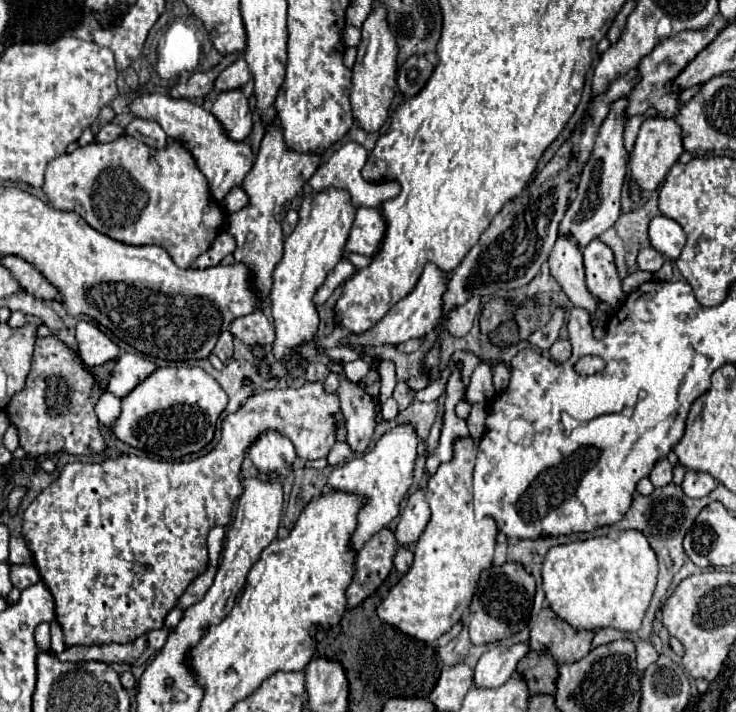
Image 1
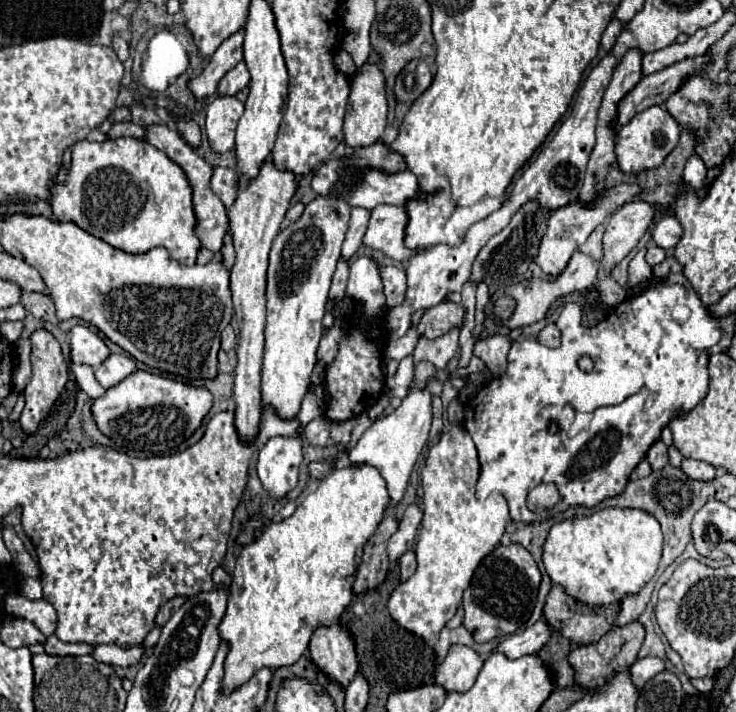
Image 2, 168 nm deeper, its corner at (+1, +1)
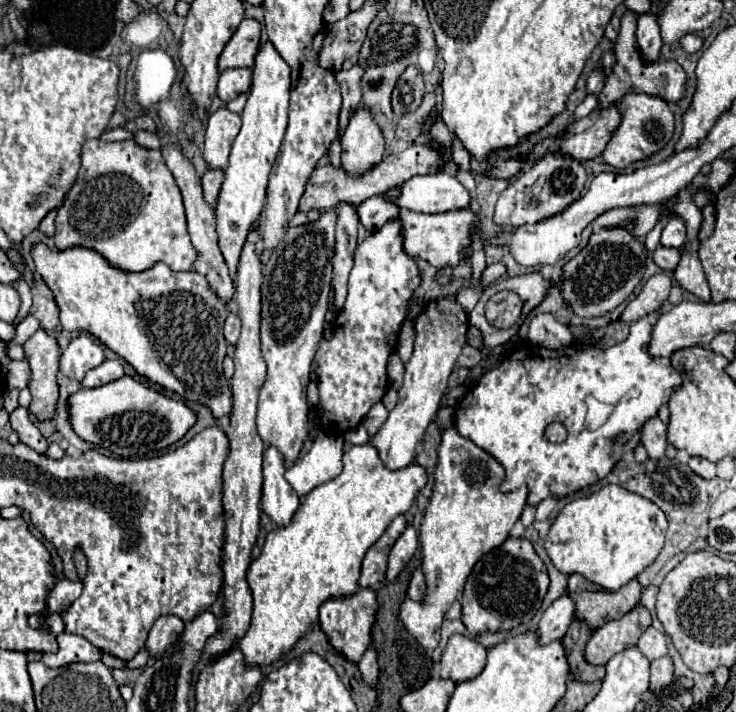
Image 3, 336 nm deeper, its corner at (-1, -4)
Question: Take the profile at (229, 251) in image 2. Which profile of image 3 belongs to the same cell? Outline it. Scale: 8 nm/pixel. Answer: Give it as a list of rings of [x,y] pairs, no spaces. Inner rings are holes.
[[[266,41],[260,43],[256,61],[254,61],[254,79],[250,95],[242,113],[242,129],[232,145],[230,163],[224,171],[224,183],[218,195],[216,215],[218,215],[218,243],[230,273],[236,273],[242,245],[246,241],[252,223],[260,217],[266,203],[266,185],[268,173],[276,161],[286,123],[288,123],[288,99],[290,99],[290,67],[278,55],[276,47]]]

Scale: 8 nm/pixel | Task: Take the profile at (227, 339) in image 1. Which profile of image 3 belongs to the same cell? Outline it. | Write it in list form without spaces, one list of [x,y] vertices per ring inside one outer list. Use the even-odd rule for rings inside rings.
[[[230,313],[228,319],[226,319],[226,325],[224,325],[224,337],[230,345],[236,345],[238,343],[238,337],[240,337],[240,319]]]

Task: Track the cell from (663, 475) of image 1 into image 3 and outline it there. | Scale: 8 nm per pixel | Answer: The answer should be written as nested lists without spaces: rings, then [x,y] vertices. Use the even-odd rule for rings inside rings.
[[[658,417],[646,421],[642,427],[642,445],[646,447],[652,461],[666,457],[666,425]]]

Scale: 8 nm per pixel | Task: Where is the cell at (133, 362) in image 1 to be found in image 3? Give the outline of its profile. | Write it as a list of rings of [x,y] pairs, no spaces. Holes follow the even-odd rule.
[[[114,359],[114,361],[104,361],[102,365],[98,365],[96,369],[90,369],[90,371],[86,373],[86,377],[82,379],[82,385],[84,385],[86,389],[94,389],[94,387],[102,387],[102,385],[106,385],[106,383],[112,383],[112,381],[124,377],[124,375],[126,375],[126,373],[124,373],[122,361],[118,361],[118,359]]]

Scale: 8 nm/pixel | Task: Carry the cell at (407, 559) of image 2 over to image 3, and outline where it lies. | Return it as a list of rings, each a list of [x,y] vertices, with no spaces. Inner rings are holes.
[[[414,569],[412,579],[410,579],[410,585],[408,585],[408,597],[414,599],[414,601],[420,601],[422,595],[424,595],[424,589],[426,589],[424,575],[422,575],[420,569]]]

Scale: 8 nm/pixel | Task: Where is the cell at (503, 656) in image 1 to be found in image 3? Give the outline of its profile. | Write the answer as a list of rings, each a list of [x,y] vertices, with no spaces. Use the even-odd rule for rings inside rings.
[[[562,595],[544,611],[544,615],[536,627],[538,643],[548,645],[552,641],[562,639],[568,625],[572,623],[572,619],[574,619],[574,603],[568,595]]]

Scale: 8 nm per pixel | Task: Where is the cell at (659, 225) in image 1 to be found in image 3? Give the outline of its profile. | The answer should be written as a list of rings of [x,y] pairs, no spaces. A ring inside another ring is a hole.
[[[674,217],[666,223],[666,227],[662,229],[660,243],[664,247],[674,247],[674,249],[680,249],[686,243],[686,227],[684,227],[682,219]]]

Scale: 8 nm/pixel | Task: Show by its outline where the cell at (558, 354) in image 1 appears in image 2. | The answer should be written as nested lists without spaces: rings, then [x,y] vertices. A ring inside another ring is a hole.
[[[548,324],[540,334],[538,334],[538,342],[548,346],[548,348],[556,348],[560,344],[560,330],[556,328],[556,324]]]

